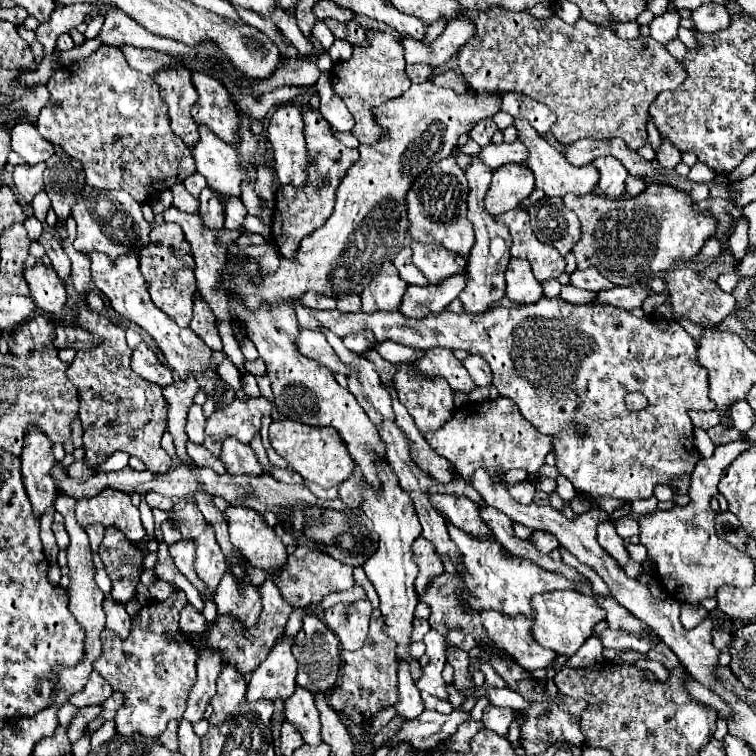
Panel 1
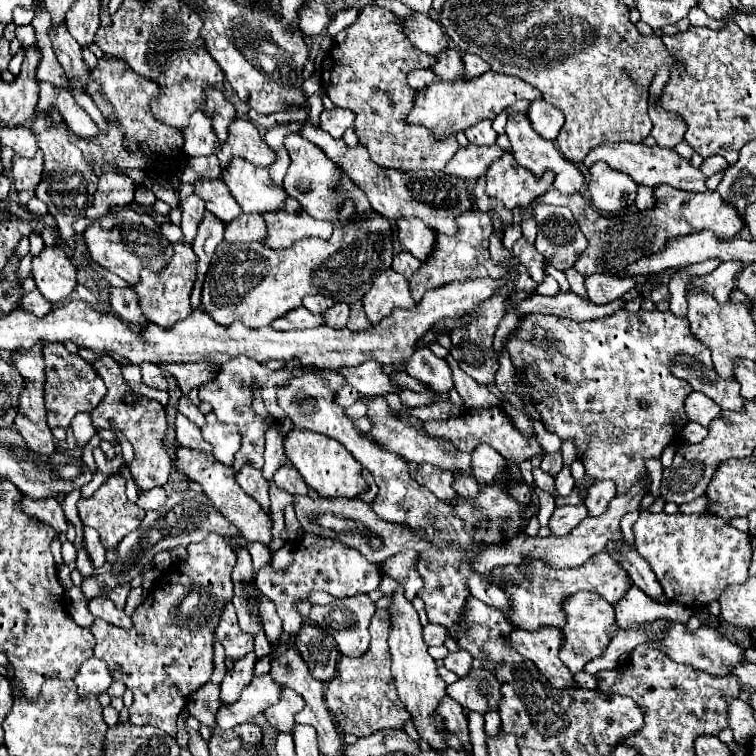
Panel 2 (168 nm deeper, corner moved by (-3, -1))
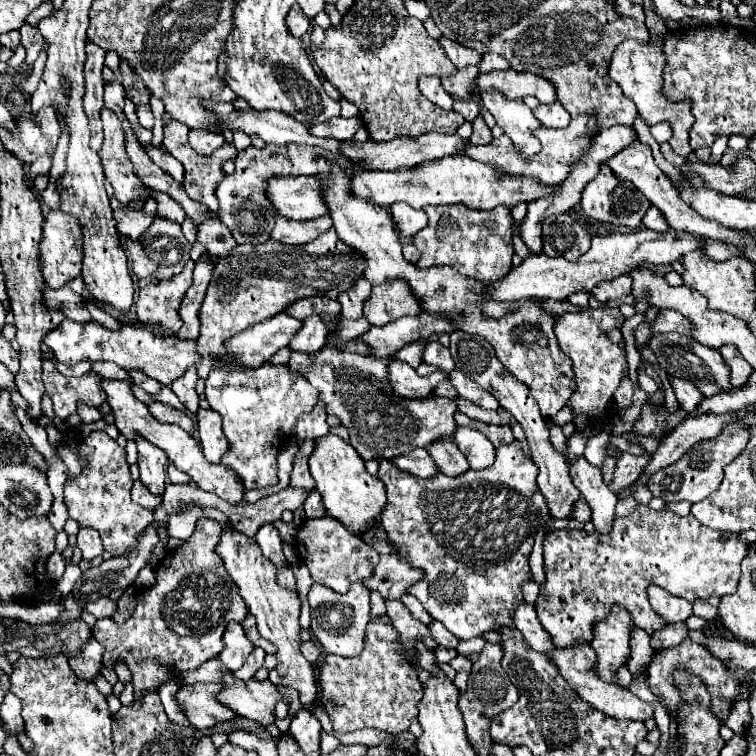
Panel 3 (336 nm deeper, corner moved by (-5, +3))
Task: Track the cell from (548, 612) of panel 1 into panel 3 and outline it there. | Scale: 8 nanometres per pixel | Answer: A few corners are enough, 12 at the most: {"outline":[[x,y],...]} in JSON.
{"outline":[[621,605],[595,623],[593,673],[615,683],[629,659],[631,617]]}

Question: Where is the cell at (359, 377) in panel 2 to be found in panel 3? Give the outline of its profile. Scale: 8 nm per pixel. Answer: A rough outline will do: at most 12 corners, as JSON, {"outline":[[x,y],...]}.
{"outline":[[399,359],[387,365],[395,395],[421,399],[443,381],[443,371],[419,377]]}

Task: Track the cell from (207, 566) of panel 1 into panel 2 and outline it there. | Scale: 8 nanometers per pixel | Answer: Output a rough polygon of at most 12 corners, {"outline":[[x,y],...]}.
{"outline":[[211,533],[95,655],[131,723],[177,733],[213,675],[235,551]]}

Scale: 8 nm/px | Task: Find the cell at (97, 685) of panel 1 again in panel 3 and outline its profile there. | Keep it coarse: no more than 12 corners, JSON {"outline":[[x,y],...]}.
{"outline":[[95,639],[69,663],[79,679],[95,681],[103,669],[103,645]]}

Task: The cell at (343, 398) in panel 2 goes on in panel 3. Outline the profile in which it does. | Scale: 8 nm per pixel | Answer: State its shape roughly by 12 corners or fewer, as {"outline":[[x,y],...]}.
{"outline":[[325,405],[299,415],[293,435],[297,441],[329,433]]}

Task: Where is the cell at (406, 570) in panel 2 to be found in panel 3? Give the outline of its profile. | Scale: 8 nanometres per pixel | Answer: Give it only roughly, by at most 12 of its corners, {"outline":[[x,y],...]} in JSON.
{"outline":[[381,555],[365,579],[383,599],[399,599],[423,579],[401,555]]}

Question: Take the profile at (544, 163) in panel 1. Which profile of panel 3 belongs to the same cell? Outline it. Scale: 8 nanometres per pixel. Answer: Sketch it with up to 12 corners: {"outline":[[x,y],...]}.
{"outline":[[485,91],[483,105],[523,159],[539,153],[541,121],[523,101]]}

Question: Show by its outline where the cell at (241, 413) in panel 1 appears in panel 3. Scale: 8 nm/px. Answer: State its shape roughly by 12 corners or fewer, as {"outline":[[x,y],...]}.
{"outline":[[201,409],[199,435],[209,463],[219,463],[229,443],[213,409]]}

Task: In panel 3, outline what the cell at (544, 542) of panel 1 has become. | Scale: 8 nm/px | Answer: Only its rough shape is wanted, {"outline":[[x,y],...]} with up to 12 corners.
{"outline":[[583,497],[575,501],[571,519],[587,523],[591,519],[591,509]]}

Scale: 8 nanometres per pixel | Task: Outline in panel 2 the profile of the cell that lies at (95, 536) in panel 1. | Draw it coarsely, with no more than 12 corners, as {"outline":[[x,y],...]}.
{"outline":[[85,527],[85,551],[95,569],[105,565],[97,531]]}

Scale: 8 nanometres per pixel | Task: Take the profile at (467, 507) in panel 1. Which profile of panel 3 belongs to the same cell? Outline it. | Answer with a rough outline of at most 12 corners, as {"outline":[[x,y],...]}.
{"outline":[[427,451],[393,459],[399,469],[423,479],[439,473]]}

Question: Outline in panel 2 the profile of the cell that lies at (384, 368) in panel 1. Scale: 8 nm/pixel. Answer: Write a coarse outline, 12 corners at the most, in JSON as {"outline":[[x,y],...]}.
{"outline":[[407,373],[391,375],[403,387],[399,399],[407,407],[435,403],[435,391]]}

